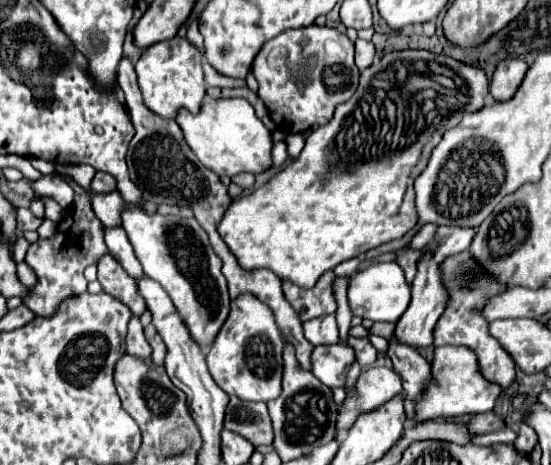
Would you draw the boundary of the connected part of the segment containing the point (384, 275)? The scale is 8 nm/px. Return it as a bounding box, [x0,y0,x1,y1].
[349,262,411,322]

